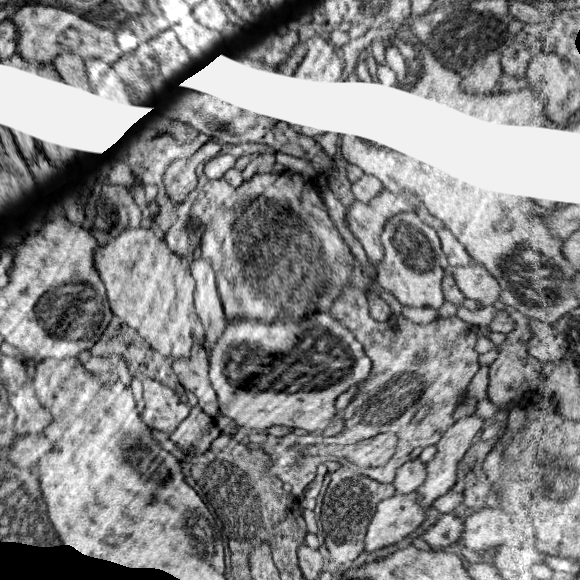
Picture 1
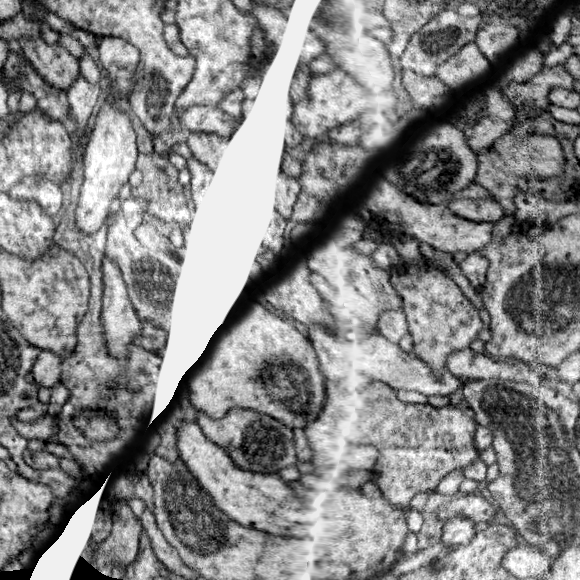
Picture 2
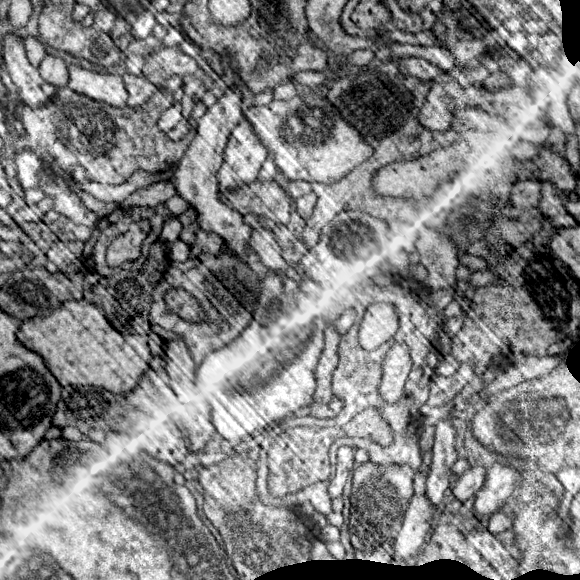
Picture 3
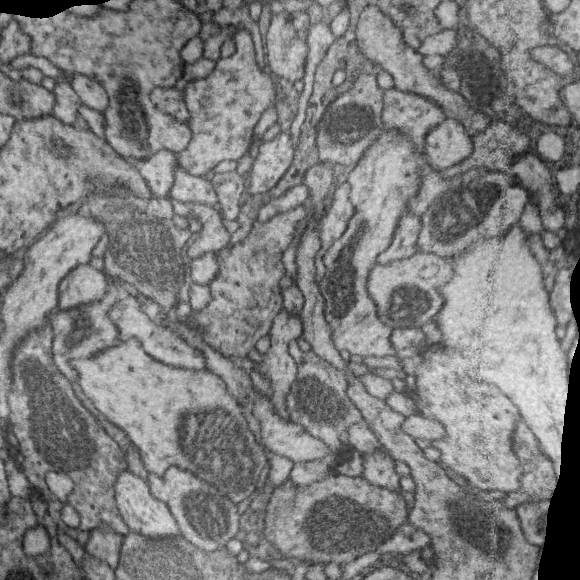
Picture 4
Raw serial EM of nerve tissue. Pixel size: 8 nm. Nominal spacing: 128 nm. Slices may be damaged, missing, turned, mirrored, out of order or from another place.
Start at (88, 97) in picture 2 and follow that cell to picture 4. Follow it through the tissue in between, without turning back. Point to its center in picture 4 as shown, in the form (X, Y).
(67, 109)

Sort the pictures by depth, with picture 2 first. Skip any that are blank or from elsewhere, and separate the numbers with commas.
2, 4, 1, 3

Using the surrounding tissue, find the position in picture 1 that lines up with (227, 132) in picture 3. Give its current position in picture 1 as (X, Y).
(310, 50)

